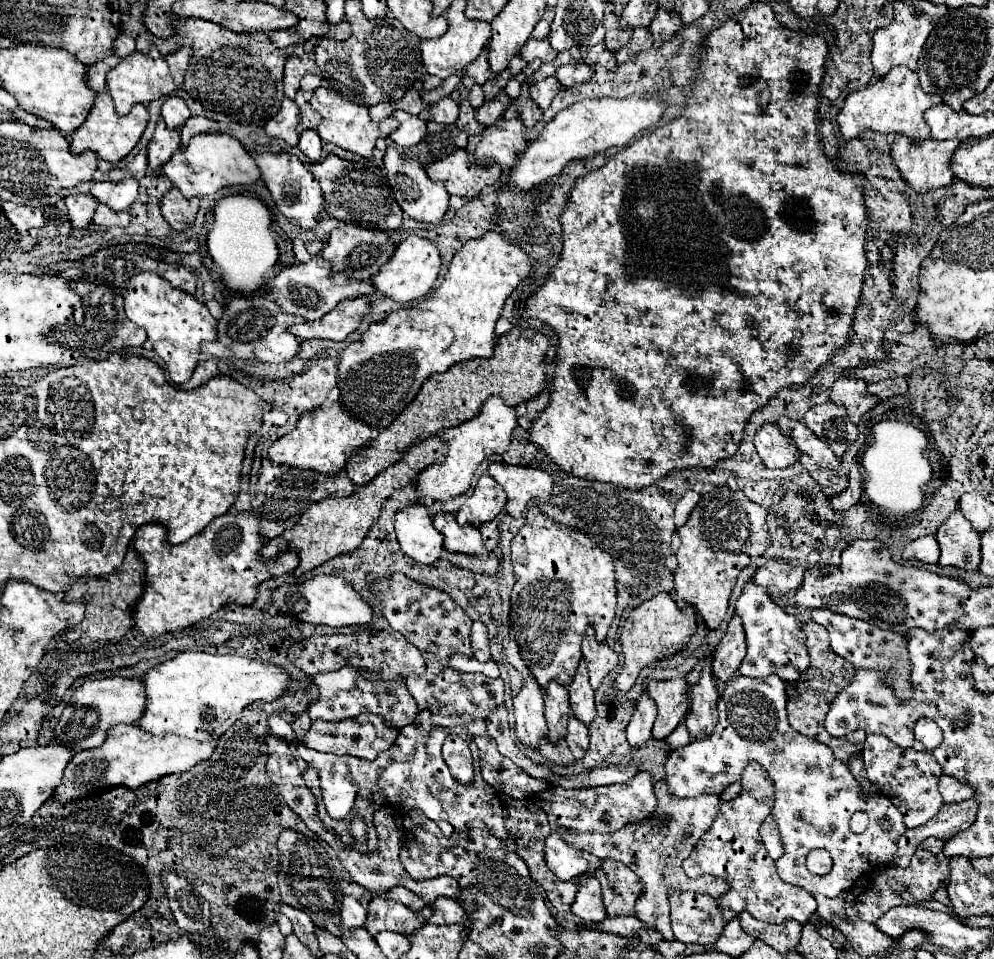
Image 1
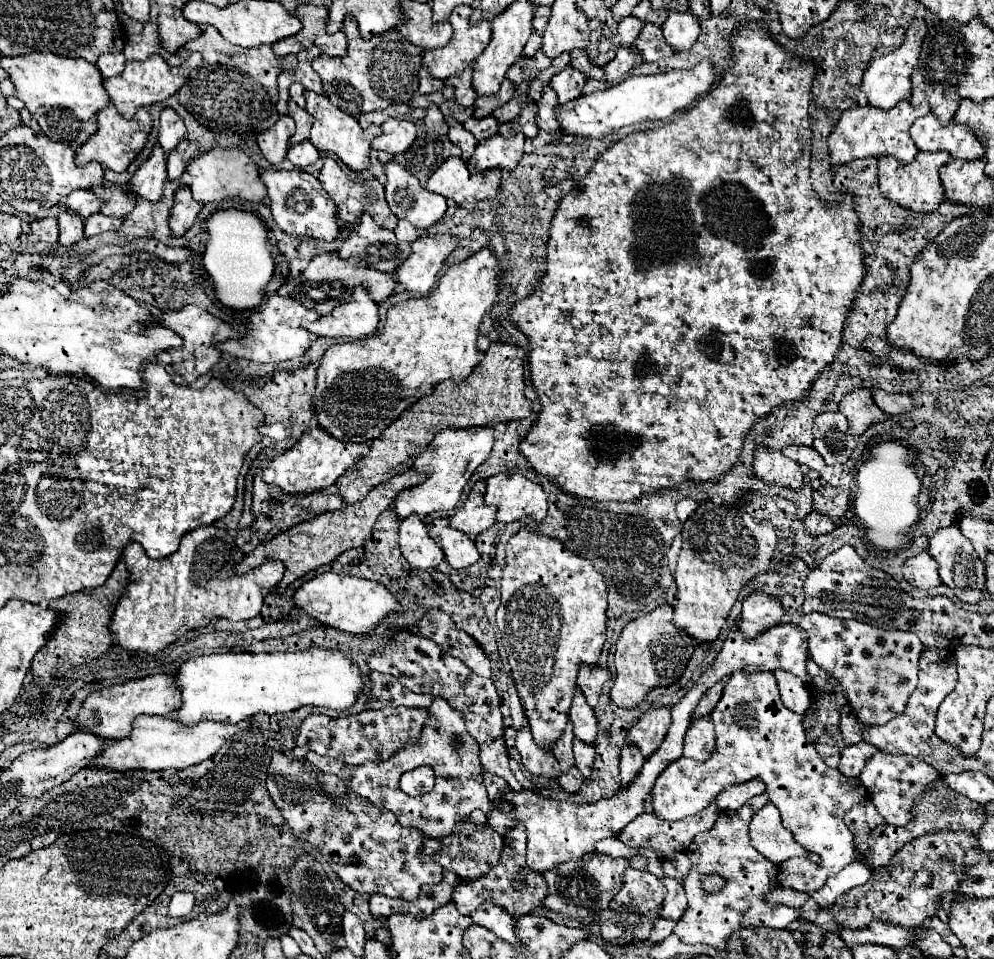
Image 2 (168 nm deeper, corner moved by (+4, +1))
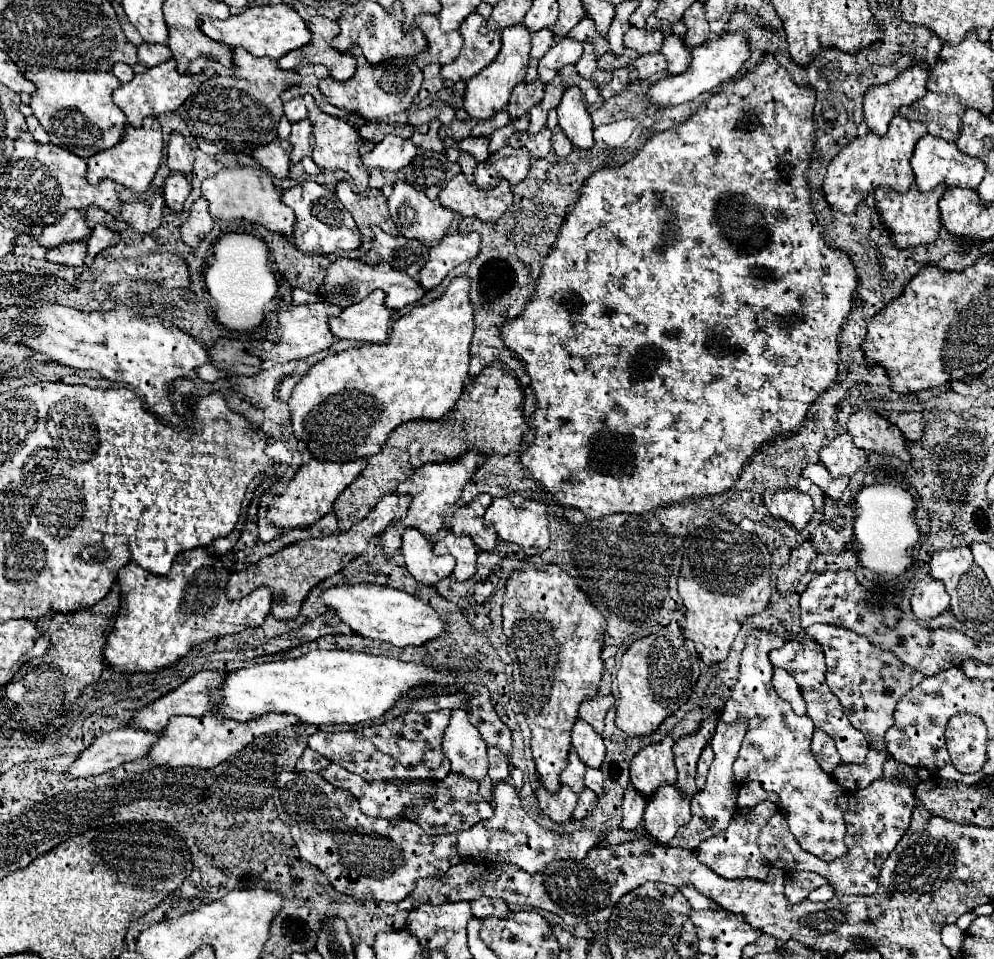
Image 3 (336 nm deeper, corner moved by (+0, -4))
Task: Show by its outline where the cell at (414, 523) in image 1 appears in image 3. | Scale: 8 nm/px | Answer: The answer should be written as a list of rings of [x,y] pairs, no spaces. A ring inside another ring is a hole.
[[[407,527],[403,533],[401,553],[405,557],[409,573],[427,585],[437,585],[443,577],[451,575],[455,567],[455,559],[449,555],[435,555],[429,539],[413,527]]]

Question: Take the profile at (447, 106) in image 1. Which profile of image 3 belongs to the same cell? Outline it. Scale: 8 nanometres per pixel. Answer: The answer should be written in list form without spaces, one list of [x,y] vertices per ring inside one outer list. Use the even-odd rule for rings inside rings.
[[[437,119],[429,121],[429,131],[423,135],[421,149],[433,149],[433,151],[443,151],[443,141],[439,137],[439,127],[441,123]]]

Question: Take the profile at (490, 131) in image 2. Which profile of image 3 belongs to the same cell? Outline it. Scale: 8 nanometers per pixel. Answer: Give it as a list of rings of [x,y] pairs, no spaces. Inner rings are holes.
[[[465,137],[459,147],[467,153],[471,153],[479,163],[489,157],[489,139],[487,137]]]

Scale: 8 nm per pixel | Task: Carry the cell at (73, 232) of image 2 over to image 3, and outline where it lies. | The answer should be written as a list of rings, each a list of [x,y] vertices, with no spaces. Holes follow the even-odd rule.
[[[69,241],[69,243],[61,243],[59,247],[51,249],[47,253],[47,259],[53,263],[77,267],[77,265],[83,265],[85,255],[87,255],[87,243],[85,241]]]

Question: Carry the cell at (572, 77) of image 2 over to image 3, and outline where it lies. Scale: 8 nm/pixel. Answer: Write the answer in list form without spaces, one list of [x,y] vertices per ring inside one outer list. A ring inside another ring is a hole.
[[[579,87],[565,89],[561,103],[557,107],[557,115],[559,127],[565,131],[565,135],[571,139],[575,147],[581,149],[593,147],[593,123]]]

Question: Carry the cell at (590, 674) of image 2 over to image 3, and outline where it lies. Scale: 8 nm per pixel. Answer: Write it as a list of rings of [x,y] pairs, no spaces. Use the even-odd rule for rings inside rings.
[[[595,695],[591,699],[585,699],[579,707],[579,717],[585,719],[591,727],[595,727],[595,731],[603,733],[603,719],[607,709],[613,705],[613,695]]]

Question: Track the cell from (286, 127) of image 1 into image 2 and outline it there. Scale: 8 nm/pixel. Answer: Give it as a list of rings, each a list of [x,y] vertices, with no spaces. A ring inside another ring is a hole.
[[[281,116],[269,130],[259,134],[259,150],[269,164],[279,164],[285,160],[289,138],[295,132],[295,122],[291,116]]]

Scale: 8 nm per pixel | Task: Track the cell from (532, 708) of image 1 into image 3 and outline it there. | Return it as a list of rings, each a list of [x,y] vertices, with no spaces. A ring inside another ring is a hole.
[[[539,781],[535,787],[535,795],[539,799],[539,807],[543,813],[547,813],[553,821],[567,821],[571,819],[571,813],[577,805],[577,795],[571,791],[571,787],[561,785],[557,793],[547,791],[547,787]]]

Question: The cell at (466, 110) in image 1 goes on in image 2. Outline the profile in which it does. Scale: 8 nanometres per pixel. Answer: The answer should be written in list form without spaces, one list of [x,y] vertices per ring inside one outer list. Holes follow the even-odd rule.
[[[447,116],[445,122],[447,122],[447,126],[449,126],[449,134],[447,134],[449,140],[463,150],[463,160],[467,162],[467,160],[471,158],[475,146],[477,146],[477,140],[475,140],[475,138],[471,136],[471,132],[467,132],[453,116]]]

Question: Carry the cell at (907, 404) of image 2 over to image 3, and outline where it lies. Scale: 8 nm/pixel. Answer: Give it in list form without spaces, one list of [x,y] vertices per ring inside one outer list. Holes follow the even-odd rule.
[[[891,411],[891,413],[887,415],[887,419],[903,431],[903,435],[905,435],[907,441],[919,441],[921,431],[923,431],[921,413],[915,413],[915,411],[905,411],[905,413]]]

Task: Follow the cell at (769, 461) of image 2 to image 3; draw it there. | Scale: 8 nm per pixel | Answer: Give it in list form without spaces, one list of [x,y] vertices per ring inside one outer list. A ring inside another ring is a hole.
[[[767,489],[767,491],[763,491],[763,503],[771,511],[773,517],[789,521],[797,531],[801,531],[809,523],[809,519],[813,517],[813,511],[815,511],[809,493],[801,493],[799,489]]]

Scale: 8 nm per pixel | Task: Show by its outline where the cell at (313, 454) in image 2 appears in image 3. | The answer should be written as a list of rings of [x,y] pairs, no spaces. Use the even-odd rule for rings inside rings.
[[[311,459],[307,465],[301,465],[295,477],[289,481],[287,489],[281,495],[275,495],[269,505],[269,521],[279,529],[293,529],[293,527],[309,527],[325,513],[333,509],[337,495],[365,469],[367,459],[355,459],[347,463],[335,463],[325,459]]]

